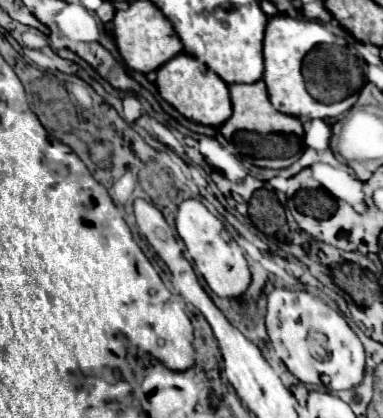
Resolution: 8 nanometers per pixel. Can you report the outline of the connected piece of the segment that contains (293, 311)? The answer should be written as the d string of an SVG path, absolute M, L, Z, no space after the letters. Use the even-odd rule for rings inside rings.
M274 288L268 294L266 328L276 356L288 366L288 370L300 382L316 384L316 386L322 384L324 388L334 392L348 390L360 384L364 376L364 360L366 360L364 346L354 334L354 330L348 326L348 322L326 302L322 302L318 296L312 296L310 292L304 290L292 292L286 288ZM324 344L328 346L328 350L324 348Z

